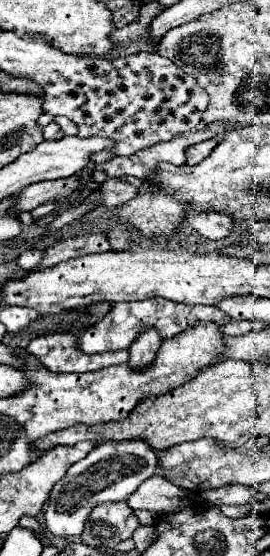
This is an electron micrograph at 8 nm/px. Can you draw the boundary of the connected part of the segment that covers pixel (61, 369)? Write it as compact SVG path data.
M85 329L77 331L77 333L49 333L49 335L41 335L35 337L25 351L29 355L33 355L41 365L45 365L45 369L51 369L55 373L85 373L85 371L95 371L95 369L103 369L103 367L111 367L111 365L119 365L125 363L129 359L129 351L119 351L119 353L99 353L99 355L85 355L79 353L79 349L75 349L75 341L79 337L79 333L83 333Z

